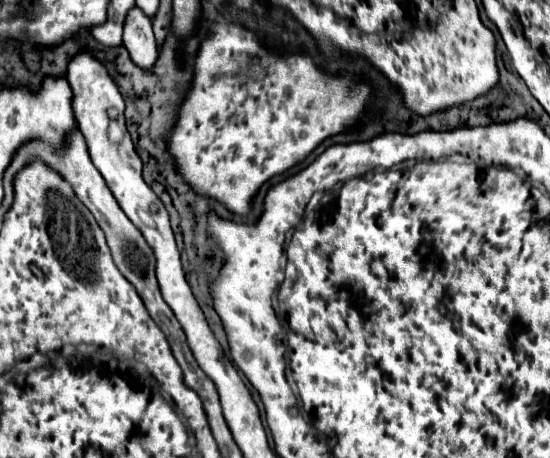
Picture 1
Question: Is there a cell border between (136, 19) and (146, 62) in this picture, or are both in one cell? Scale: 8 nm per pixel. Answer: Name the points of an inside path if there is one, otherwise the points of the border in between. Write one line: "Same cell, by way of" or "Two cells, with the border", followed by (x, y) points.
Same cell, by way of (137, 42)

